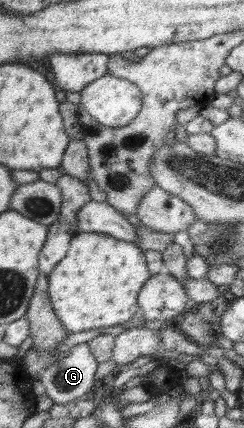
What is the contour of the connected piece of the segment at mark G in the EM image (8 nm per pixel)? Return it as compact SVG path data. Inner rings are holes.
M88 343L76 344L59 361L43 369L40 372L39 380L46 387L45 394L52 399L53 404L66 404L72 402L72 400L76 400L76 398L82 399L88 397L90 392L96 388L94 382L96 382L96 368L98 368L98 364L99 362L91 353Z

